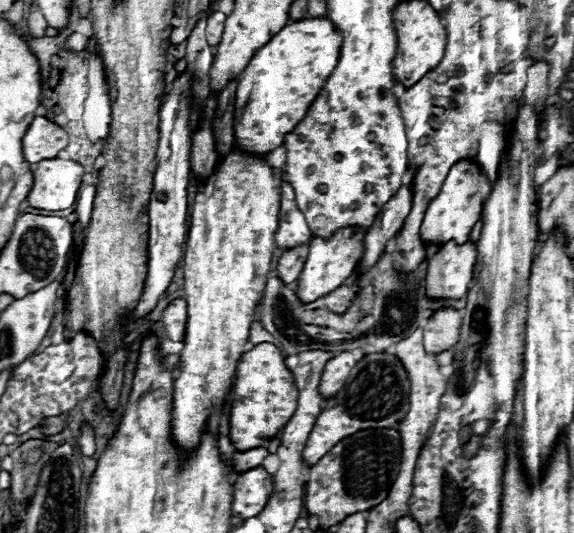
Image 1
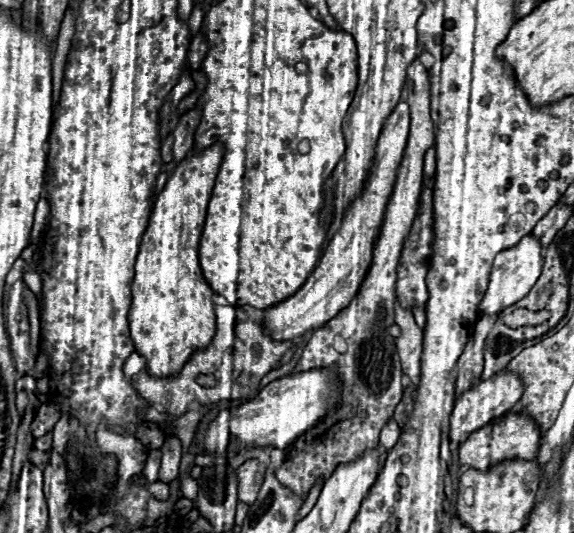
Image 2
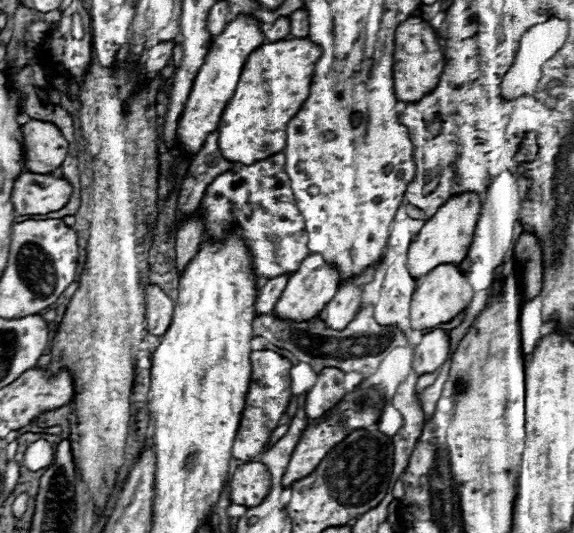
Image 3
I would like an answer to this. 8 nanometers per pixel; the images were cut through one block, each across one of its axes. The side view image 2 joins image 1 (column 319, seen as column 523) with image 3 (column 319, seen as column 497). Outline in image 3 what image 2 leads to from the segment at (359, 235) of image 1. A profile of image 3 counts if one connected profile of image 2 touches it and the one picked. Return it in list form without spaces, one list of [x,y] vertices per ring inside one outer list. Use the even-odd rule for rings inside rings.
[[[308,256],[300,264],[300,270],[288,278],[288,286],[284,288],[284,294],[278,298],[274,306],[274,314],[280,320],[308,322],[324,310],[324,306],[334,298],[336,290],[338,290],[338,272],[330,268],[320,256]]]

